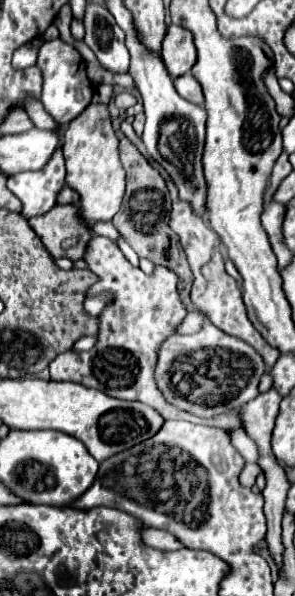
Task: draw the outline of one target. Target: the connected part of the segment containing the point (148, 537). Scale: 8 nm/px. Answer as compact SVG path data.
M147 528L141 532L143 536L143 542L151 548L157 548L157 550L179 550L183 548L181 542L177 542L175 536L171 536L167 530L157 530L157 528Z

